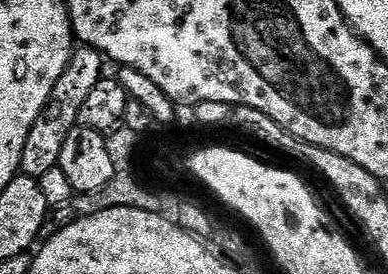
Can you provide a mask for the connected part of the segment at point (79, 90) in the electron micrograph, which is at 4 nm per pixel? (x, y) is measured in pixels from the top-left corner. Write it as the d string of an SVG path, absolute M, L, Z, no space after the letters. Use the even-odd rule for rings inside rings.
M81 44L74 49L63 76L59 76L59 80L51 92L48 104L43 108L43 112L39 112L31 132L27 132L27 144L23 144L21 153L20 173L24 177L39 180L43 176L43 172L59 165L63 144L74 126L78 125L83 100L87 100L91 88L95 88L95 84L99 84L104 71L101 69L104 66L107 66L106 59L95 48Z

